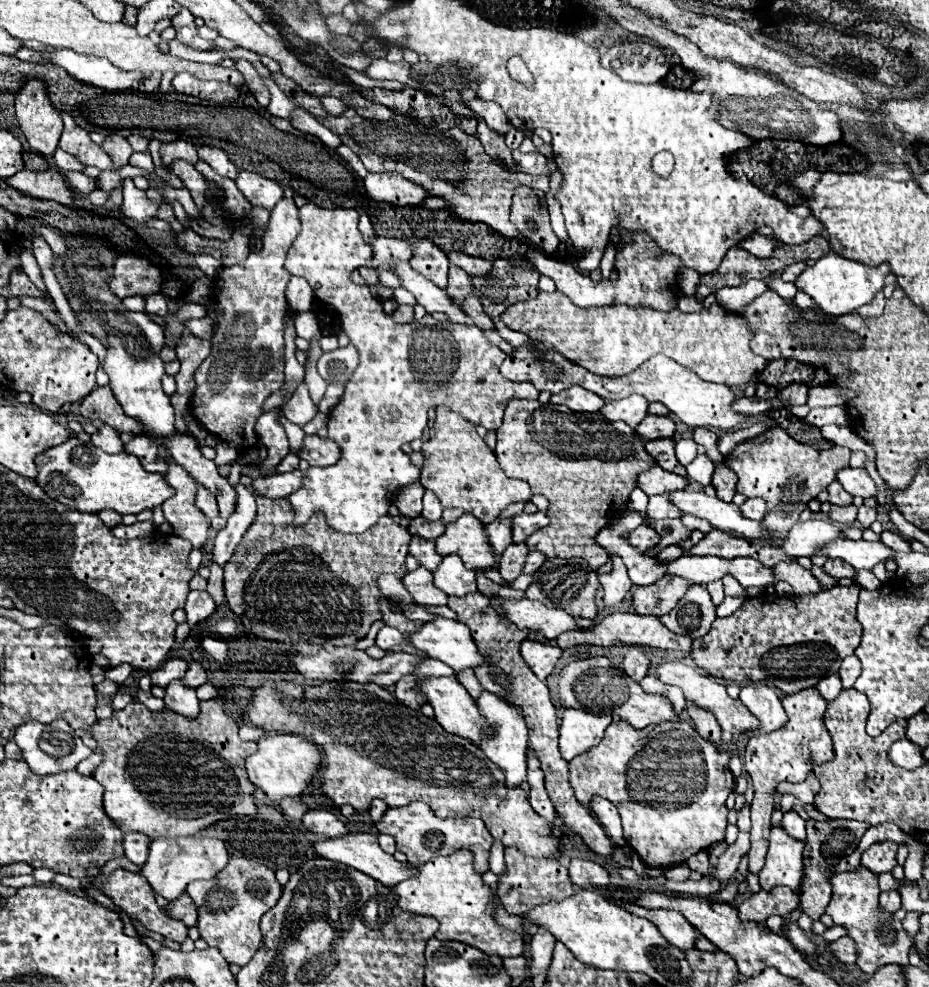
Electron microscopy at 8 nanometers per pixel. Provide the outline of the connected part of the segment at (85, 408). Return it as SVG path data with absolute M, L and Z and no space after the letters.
M97 386L79 406L79 414L89 420L101 418L105 424L113 426L119 432L131 432L131 434L145 434L143 424L127 416L121 408L121 404L115 400L110 387Z

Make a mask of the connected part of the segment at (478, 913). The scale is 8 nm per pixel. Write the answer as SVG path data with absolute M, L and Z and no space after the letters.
M463 850L463 852L457 852L455 856L449 856L449 858L439 858L439 860L433 860L431 864L423 864L419 866L419 876L411 878L411 880L405 880L403 884L397 884L393 888L393 892L399 896L399 906L407 912L413 912L413 914L425 914L425 916L433 916L439 920L439 932L435 934L439 940L457 940L457 942L465 942L469 946L475 946L479 948L481 952L485 954L497 954L501 958L507 958L507 956L521 956L523 950L525 950L525 930L509 930L509 928L503 928L495 922L495 902L493 902L493 890L483 882L481 874L475 872L473 868L473 852L469 850Z

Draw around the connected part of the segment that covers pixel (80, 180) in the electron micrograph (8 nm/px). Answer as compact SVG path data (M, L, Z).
M69 170L69 172L65 172L65 178L67 178L67 182L73 186L75 192L91 194L93 190L97 190L95 178L89 178L89 176L81 174L81 172L71 172L71 170Z

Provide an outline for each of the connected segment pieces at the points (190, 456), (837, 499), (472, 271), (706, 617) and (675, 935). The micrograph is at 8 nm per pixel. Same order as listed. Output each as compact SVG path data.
M173 432L169 438L163 440L163 444L169 448L173 460L179 466L183 466L199 484L203 484L205 488L209 488L215 494L217 504L219 504L219 516L229 518L229 514L235 510L237 494L233 486L217 472L215 462L207 460L201 454L195 438L191 434Z
M837 480L829 484L827 492L829 492L829 502L835 504L835 506L849 506L849 504L853 504L853 496L849 492L845 492L843 486Z
M451 252L449 262L463 268L469 276L485 276L491 270L491 260L485 258L475 258L463 252Z
M691 584L677 606L669 614L661 616L661 622L671 632L685 634L695 640L709 632L715 618L715 604L711 602L707 588L701 584Z
M623 902L623 908L629 910L631 914L637 914L637 916L653 922L659 928L659 932L673 946L677 946L681 950L695 948L695 940L699 938L699 932L695 928L691 928L691 924L687 924L687 920L679 912L675 912L675 910L647 910L647 908L639 908L631 902Z

